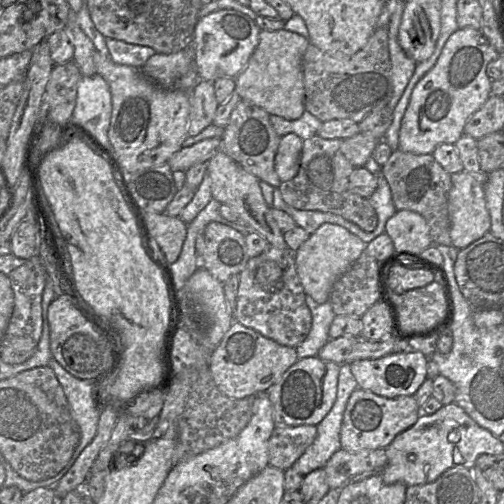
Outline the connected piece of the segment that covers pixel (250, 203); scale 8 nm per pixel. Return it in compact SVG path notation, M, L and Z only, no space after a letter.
M223 151L217 153L208 161L207 173L211 179L212 198L229 206L252 231L264 237L270 246L287 249L284 232L278 227L271 214L271 208L263 197L260 180L246 171Z

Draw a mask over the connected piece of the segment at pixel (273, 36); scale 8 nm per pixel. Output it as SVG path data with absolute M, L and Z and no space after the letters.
M285 29L261 30L258 46L245 68L235 78L235 91L242 100L261 107L270 115L289 121L299 119L305 111L303 56L309 43L308 38Z

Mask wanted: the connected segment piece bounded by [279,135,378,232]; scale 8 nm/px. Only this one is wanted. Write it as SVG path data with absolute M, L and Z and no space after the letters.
M318 135L304 140L299 171L291 180L282 182L279 190L284 202L293 208L336 214L356 224L362 230L372 232L378 225L378 216L368 199L350 190L349 178L355 167L341 152L342 140L344 139L324 139Z

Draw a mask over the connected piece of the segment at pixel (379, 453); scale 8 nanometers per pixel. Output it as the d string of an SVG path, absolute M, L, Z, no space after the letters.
M339 449L324 466L330 490L340 491L343 487L380 474L388 463L386 449L349 452Z

